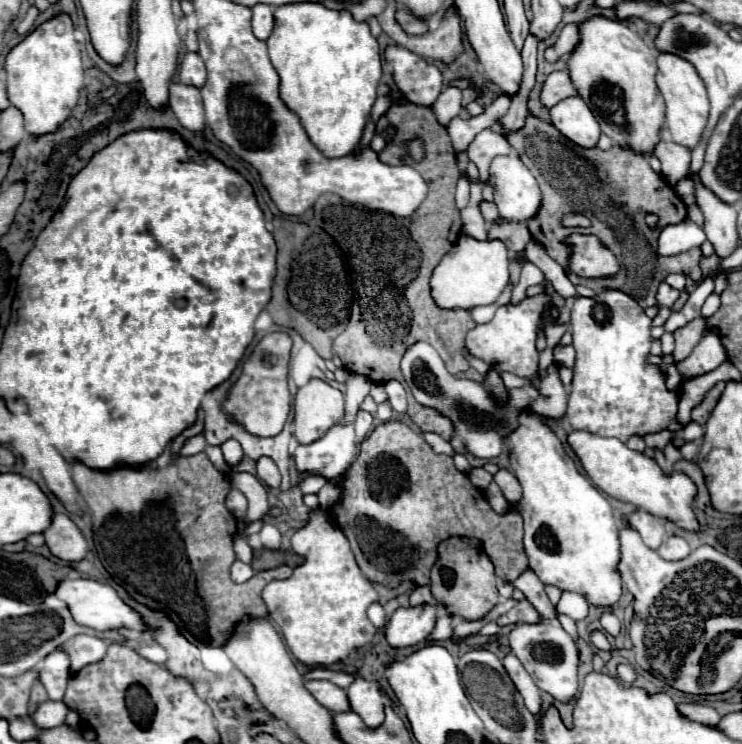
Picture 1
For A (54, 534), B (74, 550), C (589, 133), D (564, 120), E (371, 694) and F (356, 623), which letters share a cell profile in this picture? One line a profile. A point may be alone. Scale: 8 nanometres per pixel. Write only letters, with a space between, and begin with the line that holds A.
A B
C D
E
F

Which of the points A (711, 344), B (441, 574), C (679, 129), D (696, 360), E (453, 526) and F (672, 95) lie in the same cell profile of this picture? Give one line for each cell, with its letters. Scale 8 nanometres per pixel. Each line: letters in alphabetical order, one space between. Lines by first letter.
A D
B
C F
E

